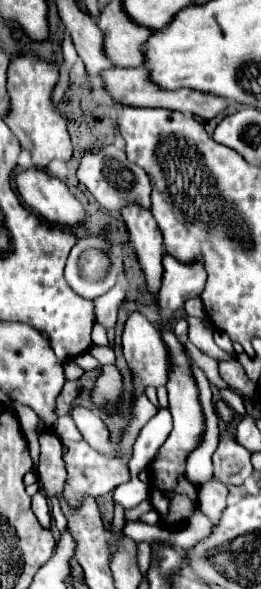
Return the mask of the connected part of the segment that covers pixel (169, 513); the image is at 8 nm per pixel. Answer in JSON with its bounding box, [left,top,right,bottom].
[149,330,203,528]

